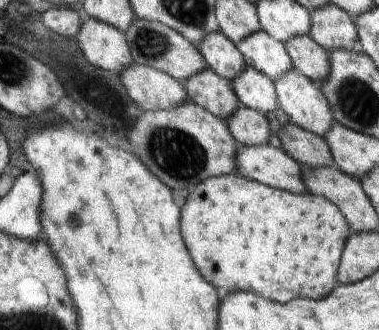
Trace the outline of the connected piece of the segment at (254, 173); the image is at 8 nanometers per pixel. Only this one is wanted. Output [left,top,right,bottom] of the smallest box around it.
[235,143,308,194]

